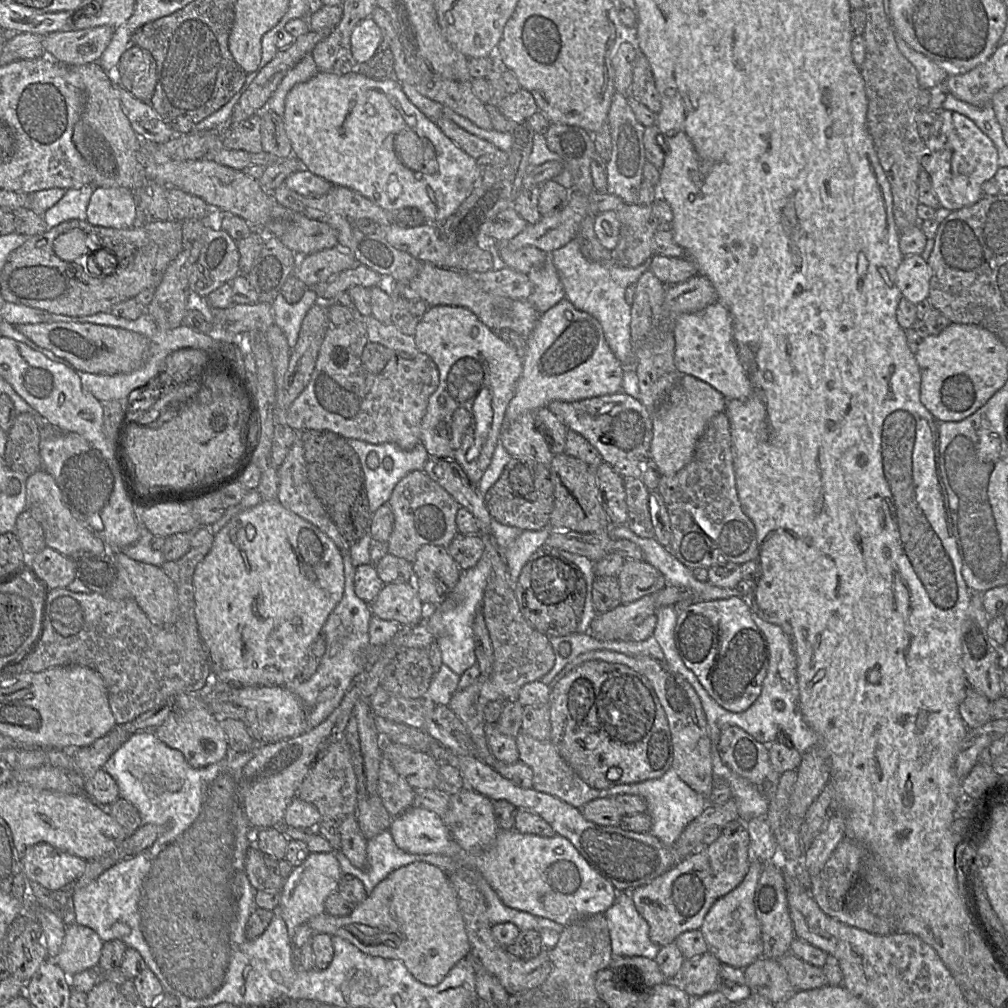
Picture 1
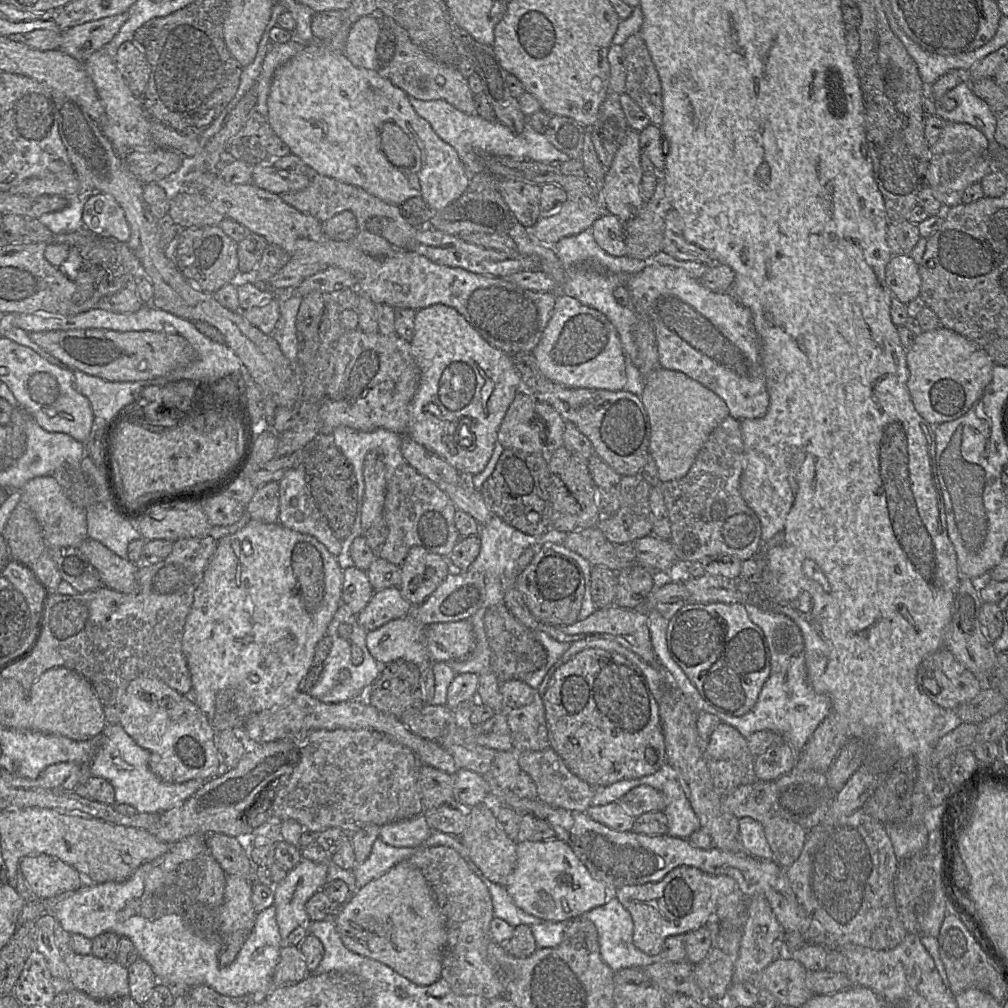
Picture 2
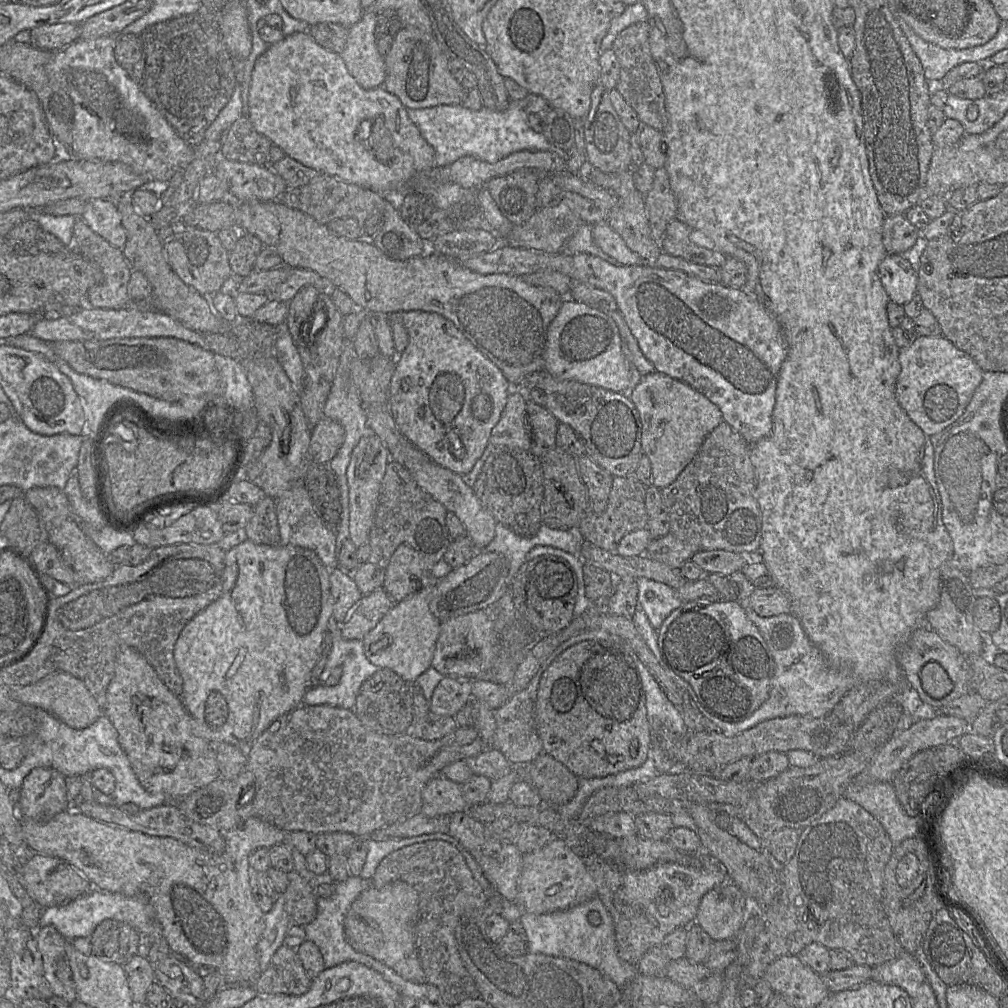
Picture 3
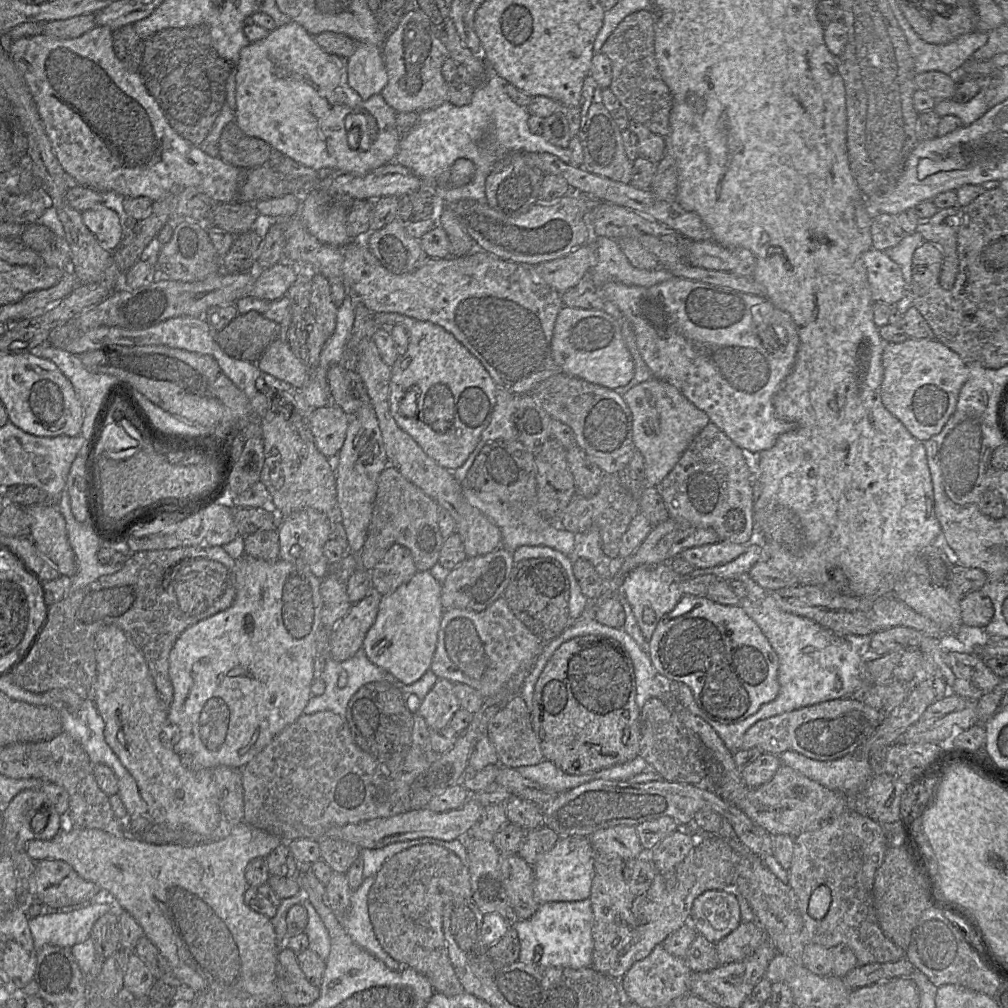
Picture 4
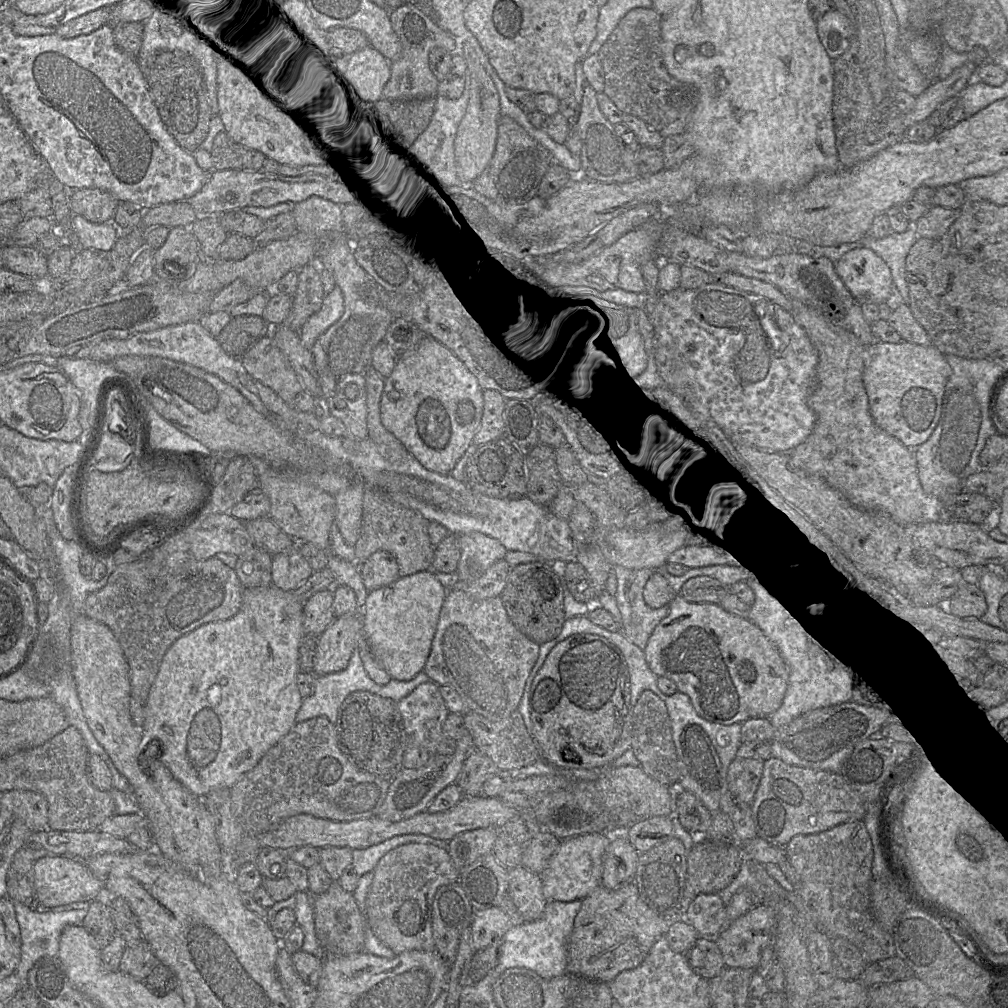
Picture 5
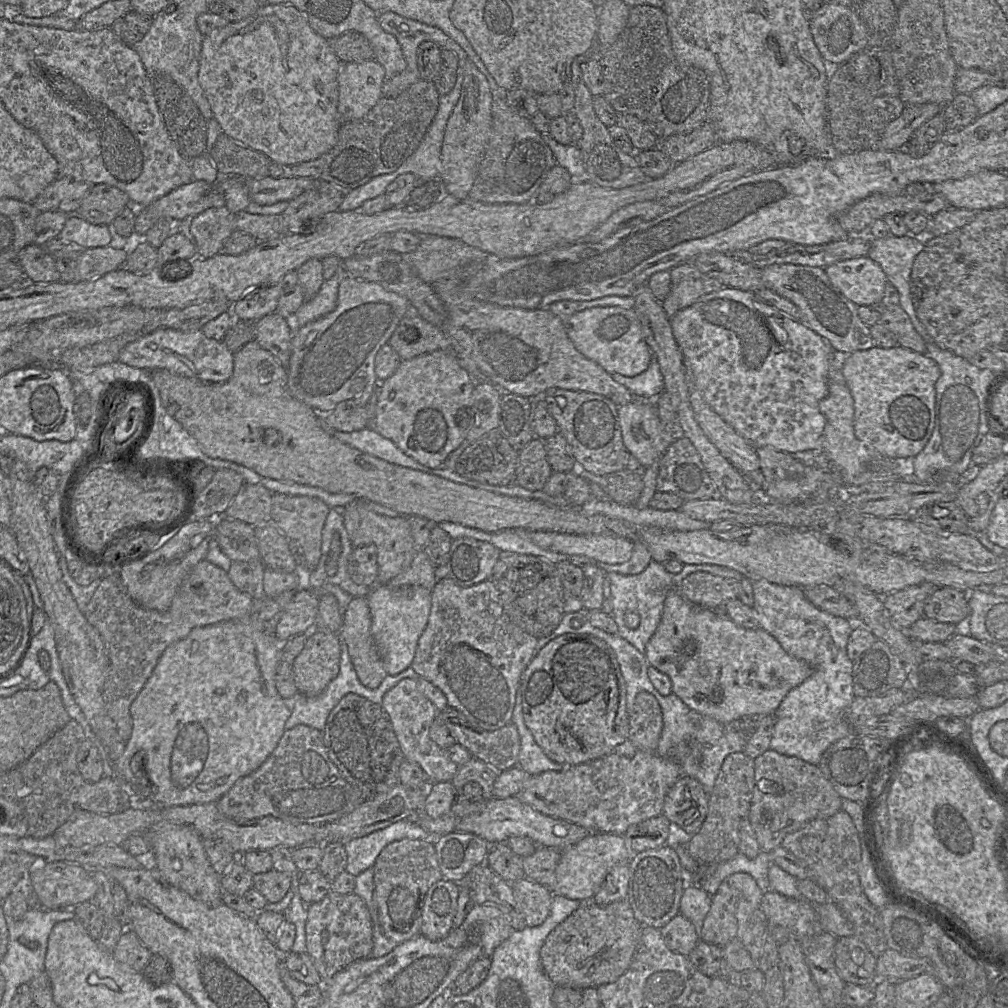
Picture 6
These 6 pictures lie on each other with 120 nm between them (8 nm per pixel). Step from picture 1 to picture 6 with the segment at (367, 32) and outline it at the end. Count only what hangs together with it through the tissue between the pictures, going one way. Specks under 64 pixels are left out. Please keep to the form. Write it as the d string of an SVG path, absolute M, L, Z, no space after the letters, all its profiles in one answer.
M376 60L343 64L338 75L338 114L342 122L364 117L382 98L382 86L387 76Z

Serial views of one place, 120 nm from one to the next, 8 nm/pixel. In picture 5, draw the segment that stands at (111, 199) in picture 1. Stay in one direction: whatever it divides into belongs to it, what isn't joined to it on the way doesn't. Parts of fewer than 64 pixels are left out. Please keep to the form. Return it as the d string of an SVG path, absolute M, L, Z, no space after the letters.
M73 215L70 228L77 237L80 248L108 252L117 240L115 227L110 221L92 223L80 215Z

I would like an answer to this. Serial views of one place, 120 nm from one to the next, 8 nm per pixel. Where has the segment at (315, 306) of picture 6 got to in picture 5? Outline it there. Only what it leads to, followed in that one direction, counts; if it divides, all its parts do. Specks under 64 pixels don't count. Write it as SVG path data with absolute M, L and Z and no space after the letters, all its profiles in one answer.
M339 286L325 295L321 308L312 314L299 330L302 344L311 351L313 344L343 315L344 297Z

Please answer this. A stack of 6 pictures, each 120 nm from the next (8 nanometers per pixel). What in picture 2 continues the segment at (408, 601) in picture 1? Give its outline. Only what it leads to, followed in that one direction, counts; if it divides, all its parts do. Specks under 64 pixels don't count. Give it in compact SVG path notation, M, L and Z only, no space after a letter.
M392 586L373 593L367 605L357 614L357 622L368 632L410 614L413 609L414 606L402 597L399 587Z

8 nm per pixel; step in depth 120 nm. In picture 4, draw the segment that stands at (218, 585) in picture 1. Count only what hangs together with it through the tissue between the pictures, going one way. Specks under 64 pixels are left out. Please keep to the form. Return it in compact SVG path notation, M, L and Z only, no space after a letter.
M245 554L235 560L235 566L236 597L232 605L186 628L178 636L169 654L169 676L173 685L173 698L168 706L167 720L171 726L179 729L180 739L173 749L182 757L183 763L189 767L214 769L224 765L242 769L283 729L297 720L311 697L316 634L321 625L323 608L320 585L324 578L316 577L308 566L298 566L281 559L268 562Z

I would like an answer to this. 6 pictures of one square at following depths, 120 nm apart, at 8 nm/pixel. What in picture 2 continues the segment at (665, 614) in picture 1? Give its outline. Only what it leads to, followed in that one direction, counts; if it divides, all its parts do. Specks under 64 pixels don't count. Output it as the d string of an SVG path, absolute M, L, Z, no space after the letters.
M649 610L647 613L650 640L660 667L668 673L672 681L683 692L686 698L693 698L694 684L672 660L667 648L666 633L669 620L663 618L656 610Z

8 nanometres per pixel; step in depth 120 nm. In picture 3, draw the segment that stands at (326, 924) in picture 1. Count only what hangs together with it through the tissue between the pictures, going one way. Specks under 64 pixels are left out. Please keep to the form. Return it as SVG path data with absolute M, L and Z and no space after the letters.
M395 881L379 889L371 885L358 896L347 913L345 938L354 950L382 962L403 979L416 984L427 983L414 940L418 909L418 892L408 883Z

